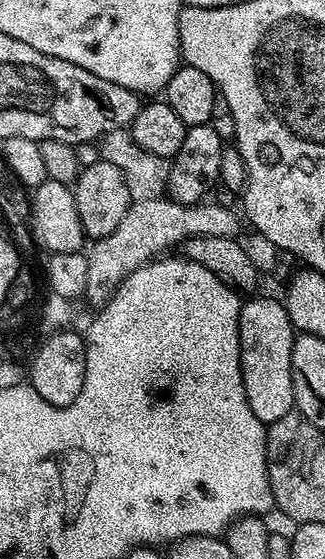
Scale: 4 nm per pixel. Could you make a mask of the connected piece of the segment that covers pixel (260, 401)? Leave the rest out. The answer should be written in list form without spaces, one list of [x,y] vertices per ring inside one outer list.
[[[254,297],[243,300],[242,310],[238,319],[238,330],[240,331],[240,367],[242,368],[242,378],[244,379],[244,391],[248,395],[248,407],[252,407],[252,415],[256,415],[256,419],[260,419],[263,425],[269,427],[272,423],[276,423],[276,419],[284,419],[284,415],[288,415],[294,409],[294,392],[292,391],[292,343],[296,336],[294,324],[288,319],[288,311],[285,304],[281,300],[278,301],[274,297]]]

